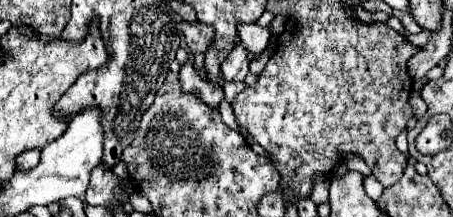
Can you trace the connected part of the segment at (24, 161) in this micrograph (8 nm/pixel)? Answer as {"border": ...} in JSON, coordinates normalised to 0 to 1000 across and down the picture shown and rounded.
{"border":[[[62,687],[35,724],[40,779],[75,779],[88,742],[88,687]]]}

